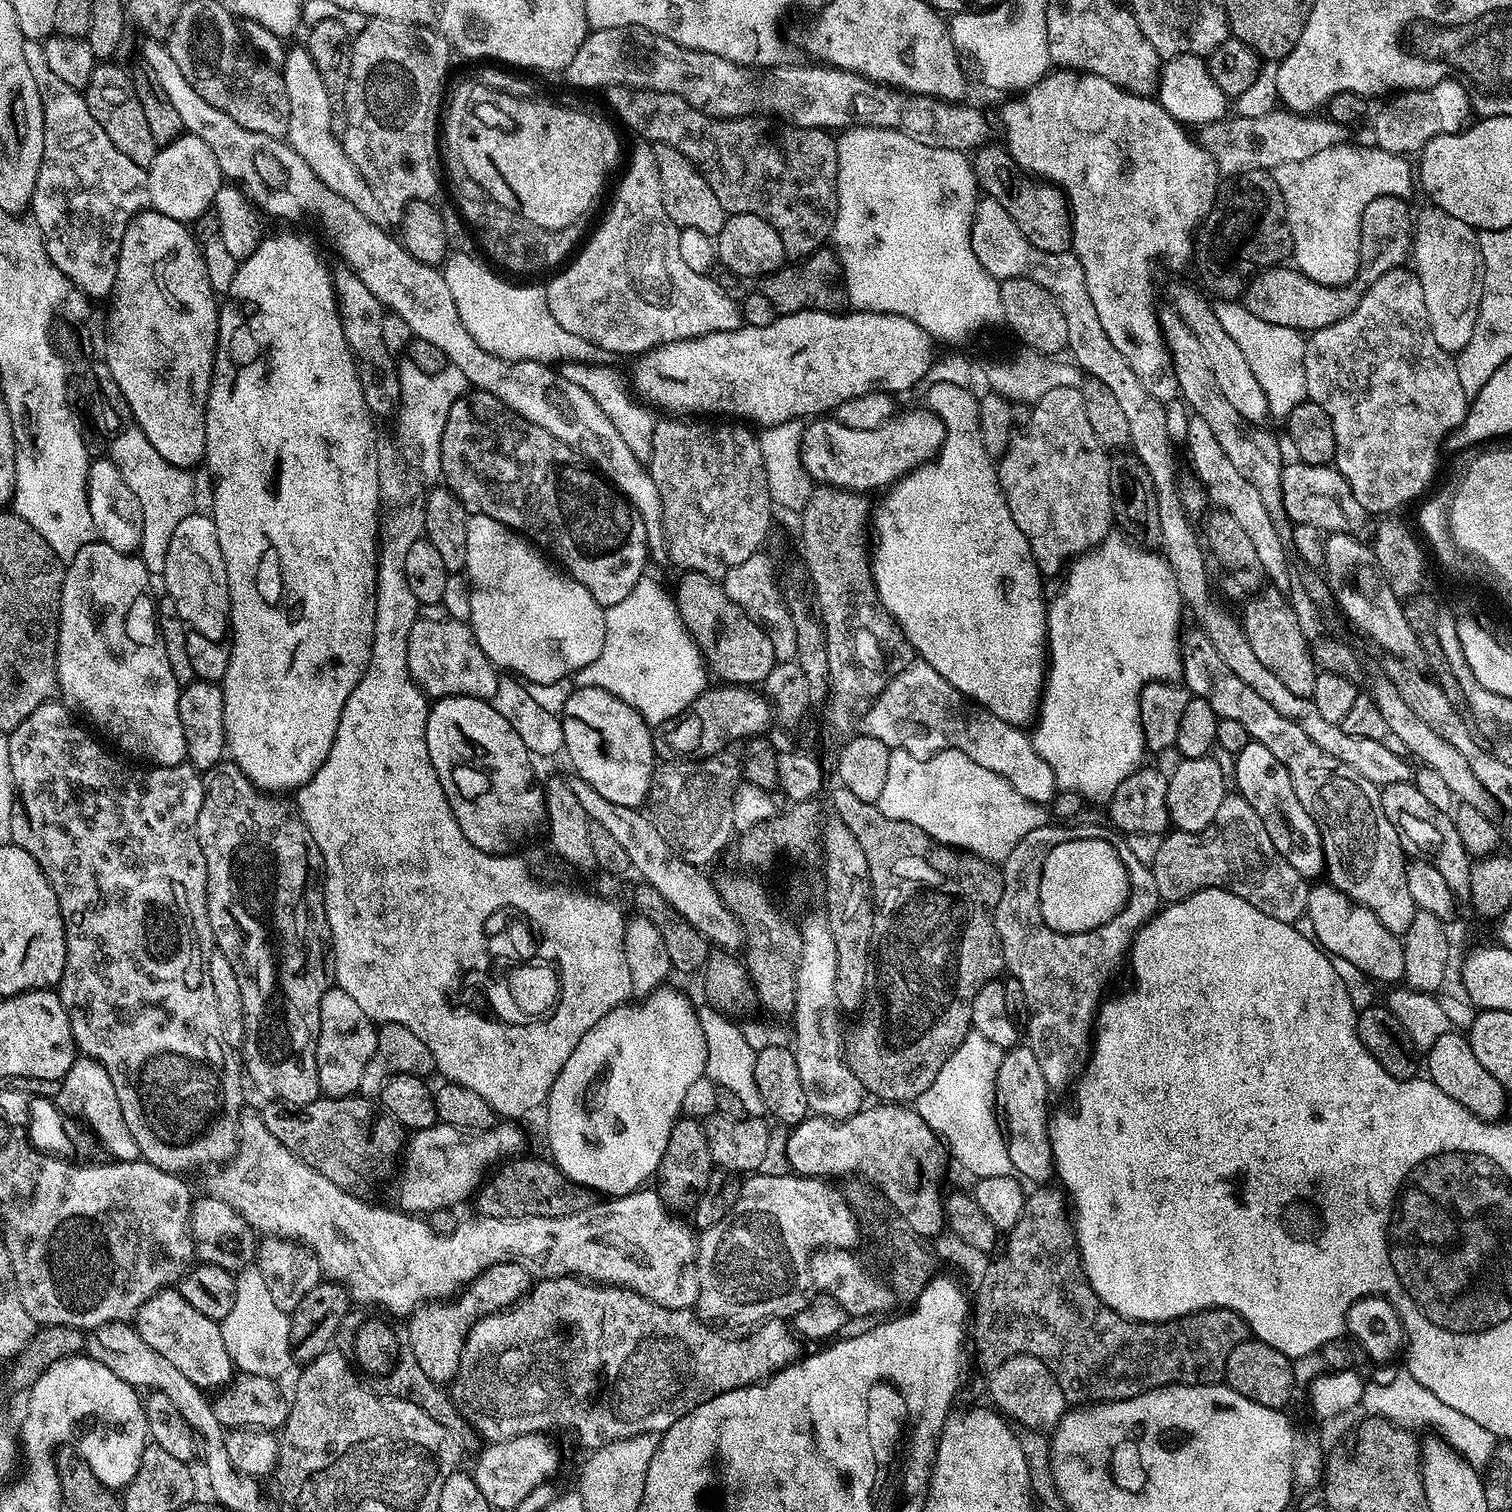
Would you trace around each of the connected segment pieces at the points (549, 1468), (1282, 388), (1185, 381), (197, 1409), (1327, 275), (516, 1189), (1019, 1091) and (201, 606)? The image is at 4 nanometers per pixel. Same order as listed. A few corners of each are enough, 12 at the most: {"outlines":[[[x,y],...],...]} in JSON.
{"outlines":[[[531,1432],[481,1447],[470,1475],[491,1508],[518,1506],[560,1468]],[[1242,302],[1211,307],[1246,354],[1269,417],[1308,394],[1305,337]],[[1171,306],[1158,332],[1179,399],[1258,490],[1281,534],[1280,444],[1244,419]],[[127,1323],[85,1353],[132,1387],[166,1394],[210,1453],[226,1428],[205,1391]],[[1354,140],[1273,169],[1306,277],[1344,286],[1360,220],[1382,196],[1407,199],[1407,157]],[[509,1158],[481,1183],[490,1218],[568,1216],[594,1203],[551,1159]],[[1034,1050],[1005,1051],[996,1094],[1013,1173],[1054,1176],[1050,1089]],[[211,515],[170,534],[164,589],[191,631],[223,641],[230,590]]]}

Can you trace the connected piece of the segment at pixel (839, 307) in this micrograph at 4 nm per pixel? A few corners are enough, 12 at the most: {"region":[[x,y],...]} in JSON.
{"region":[[831,247],[759,281],[781,316],[849,307]]}

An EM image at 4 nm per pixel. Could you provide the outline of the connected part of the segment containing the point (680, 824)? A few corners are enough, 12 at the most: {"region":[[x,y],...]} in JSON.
{"region":[[732,750],[657,767],[658,834],[708,866],[734,836]]}

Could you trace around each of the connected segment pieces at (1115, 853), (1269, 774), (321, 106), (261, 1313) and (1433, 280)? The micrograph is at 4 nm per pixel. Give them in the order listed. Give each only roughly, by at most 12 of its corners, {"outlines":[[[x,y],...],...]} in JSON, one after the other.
{"outlines":[[[1096,822],[1042,842],[1046,920],[1082,930],[1132,908],[1127,839]],[[1257,740],[1235,754],[1235,791],[1300,876],[1325,867],[1320,827],[1286,766]],[[307,47],[282,65],[286,142],[369,220],[378,202],[332,130],[328,95]],[[249,1266],[219,1321],[241,1373],[280,1378],[294,1364],[289,1313]],[[1427,206],[1410,260],[1434,342],[1459,354],[1484,289],[1477,229]]]}

